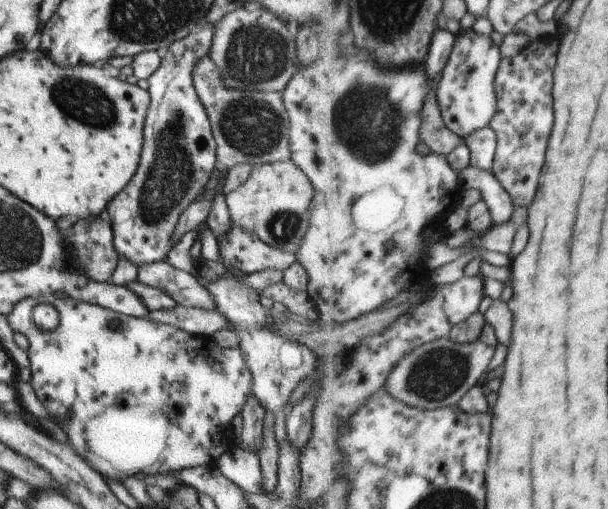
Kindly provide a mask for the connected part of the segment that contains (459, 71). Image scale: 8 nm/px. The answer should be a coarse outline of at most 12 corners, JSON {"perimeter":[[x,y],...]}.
{"perimeter":[[459,30],[436,85],[444,122],[466,138],[499,109],[502,47]]}

